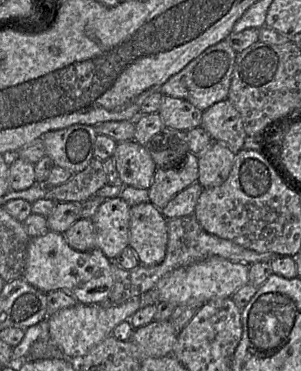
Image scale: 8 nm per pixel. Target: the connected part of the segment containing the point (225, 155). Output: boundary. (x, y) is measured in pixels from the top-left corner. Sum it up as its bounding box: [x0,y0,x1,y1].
[198,141,235,188]

